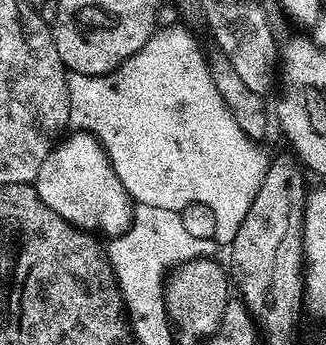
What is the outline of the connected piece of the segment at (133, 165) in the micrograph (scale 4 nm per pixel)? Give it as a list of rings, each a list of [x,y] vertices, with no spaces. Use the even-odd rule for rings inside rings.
[[[182,25],[159,28],[122,66],[99,77],[70,73],[68,76],[70,125],[75,130],[93,133],[114,163],[122,186],[138,205],[154,207],[154,185],[190,185],[190,204],[206,204],[212,209],[216,227],[214,240],[229,247],[244,223],[244,215],[260,191],[268,168],[268,158],[259,142],[240,129],[216,83],[211,62],[202,54],[198,41]]]

